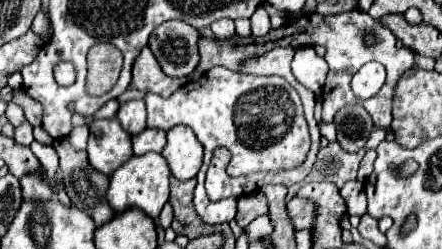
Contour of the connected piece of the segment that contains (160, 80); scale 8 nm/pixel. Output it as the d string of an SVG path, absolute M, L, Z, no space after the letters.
M149 47L141 49L141 53L137 55L137 59L133 63L131 85L135 89L145 91L145 93L157 93L161 97L169 97L183 84L185 84L183 78L171 78L163 75L163 71L161 71L161 67L159 67L159 63L153 57Z

